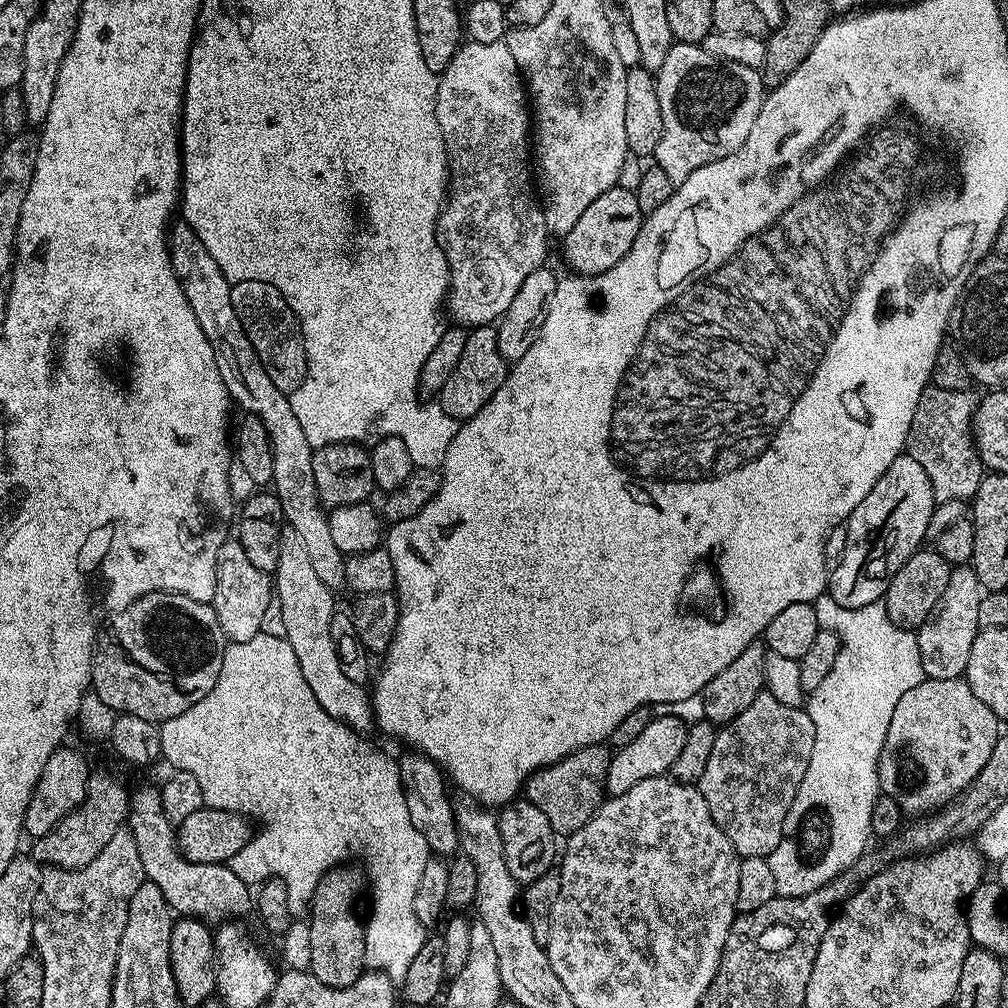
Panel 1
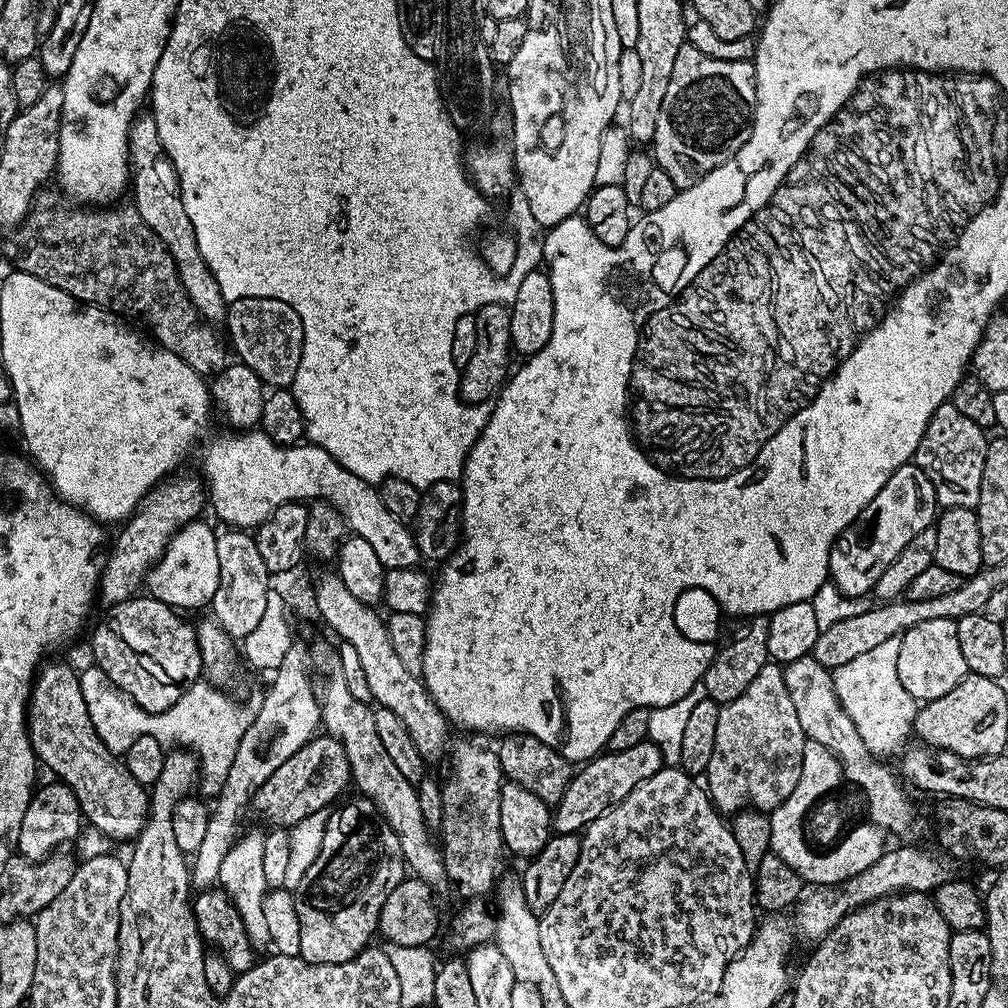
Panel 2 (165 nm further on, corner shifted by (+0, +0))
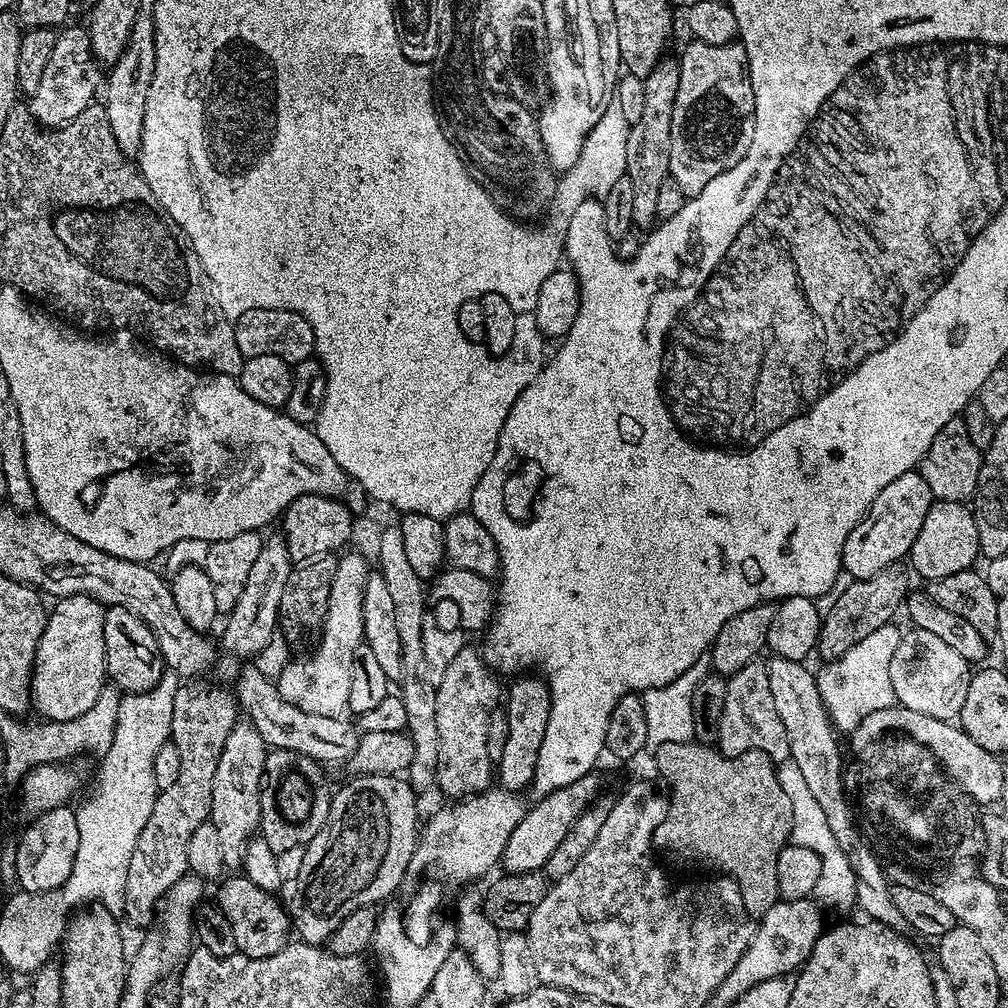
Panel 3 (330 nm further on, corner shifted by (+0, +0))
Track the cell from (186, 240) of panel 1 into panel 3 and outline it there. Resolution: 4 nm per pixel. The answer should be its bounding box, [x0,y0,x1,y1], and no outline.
[102,7,156,158]

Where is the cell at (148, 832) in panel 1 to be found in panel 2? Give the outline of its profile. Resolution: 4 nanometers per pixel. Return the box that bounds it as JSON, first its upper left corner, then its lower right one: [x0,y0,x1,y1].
[28,658,151,841]

